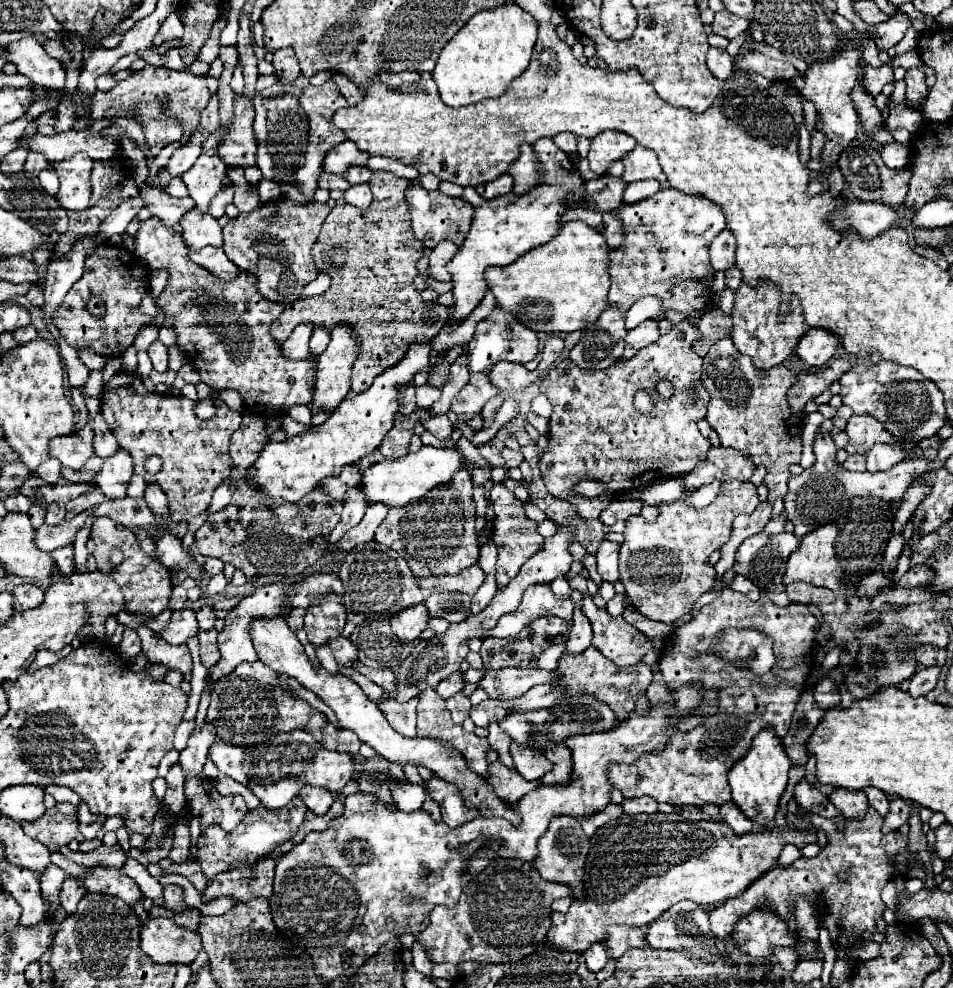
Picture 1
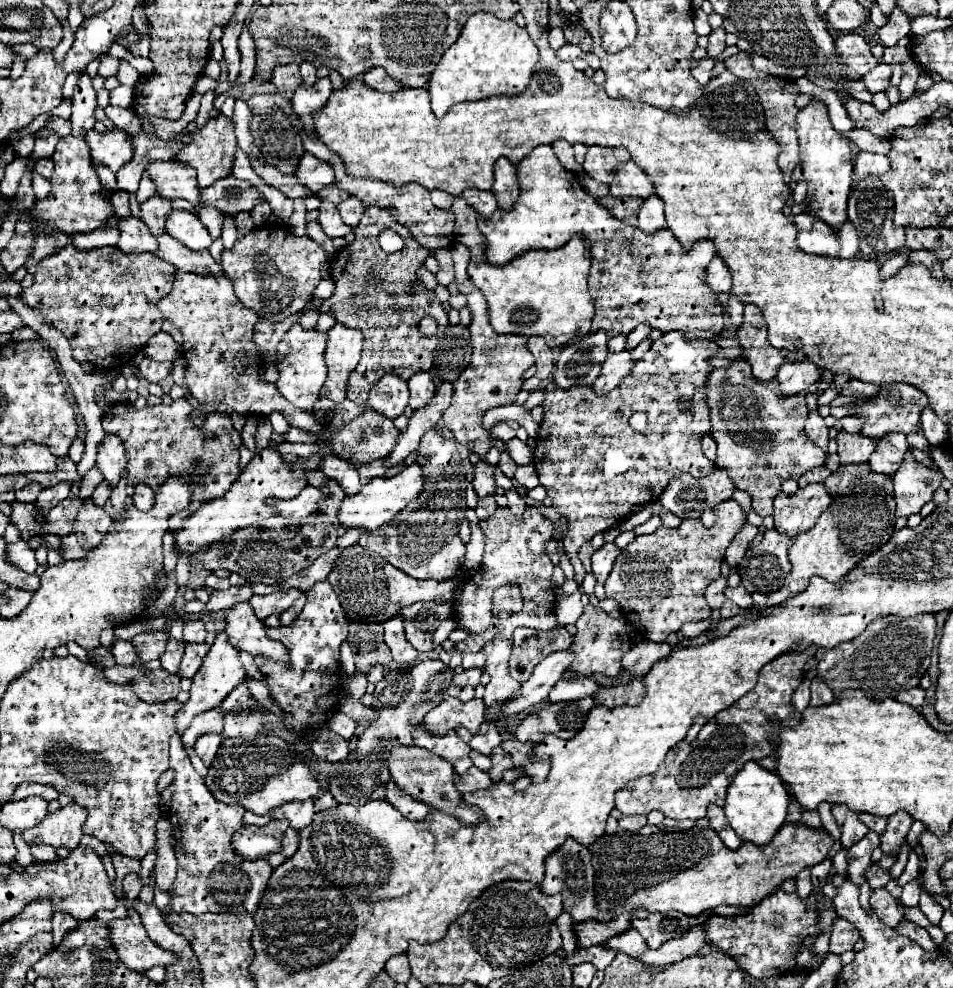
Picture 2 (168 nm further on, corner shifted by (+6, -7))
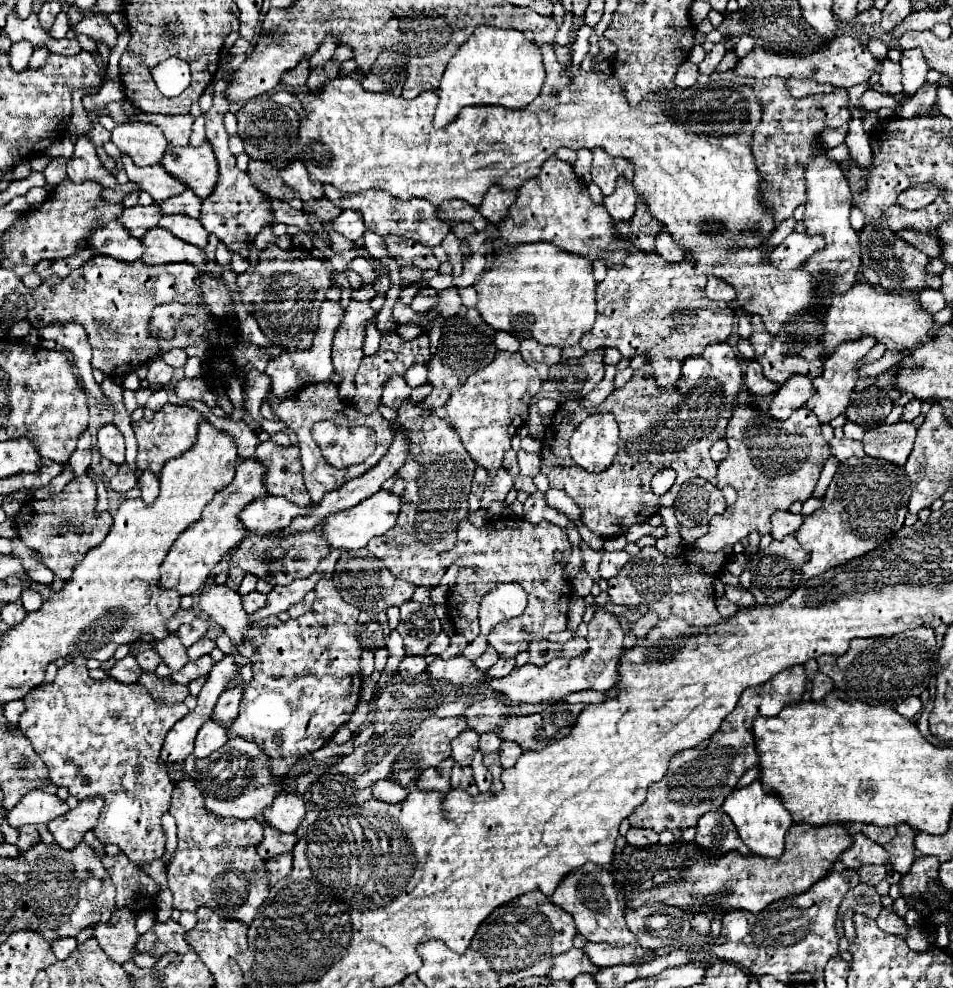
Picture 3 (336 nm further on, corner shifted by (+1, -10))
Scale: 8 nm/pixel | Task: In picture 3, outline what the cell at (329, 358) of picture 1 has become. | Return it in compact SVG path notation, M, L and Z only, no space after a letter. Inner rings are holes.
M350 301L344 311L344 321L340 323L334 343L332 343L332 363L336 373L342 377L338 383L338 395L342 401L350 401L356 393L354 389L354 373L364 357L364 337L366 337L366 321L374 319L376 313L368 303Z

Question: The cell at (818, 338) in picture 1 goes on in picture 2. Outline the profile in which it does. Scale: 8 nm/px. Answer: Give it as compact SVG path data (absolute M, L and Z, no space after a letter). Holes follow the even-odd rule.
M785 362L779 368L777 382L783 396L807 394L815 382L821 380L821 370L813 362Z

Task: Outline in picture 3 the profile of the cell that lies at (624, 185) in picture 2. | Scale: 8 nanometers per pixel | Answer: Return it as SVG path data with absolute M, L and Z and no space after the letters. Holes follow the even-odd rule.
M622 179L616 191L604 199L604 207L614 221L628 221L636 211L636 193L632 183Z

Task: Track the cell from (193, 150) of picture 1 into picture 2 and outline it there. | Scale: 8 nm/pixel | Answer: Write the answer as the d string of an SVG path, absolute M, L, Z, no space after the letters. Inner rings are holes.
M147 174L143 176L143 180L141 180L141 184L139 184L139 190L137 190L137 200L139 202L145 202L149 196L153 196L155 194L155 188L151 186L151 180L147 178Z

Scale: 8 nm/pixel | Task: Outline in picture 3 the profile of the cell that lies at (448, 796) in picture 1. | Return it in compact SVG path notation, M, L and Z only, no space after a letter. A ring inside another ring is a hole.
M384 779L372 785L372 793L376 799L382 799L386 803L400 803L404 797L408 797L408 787L402 787L394 779Z

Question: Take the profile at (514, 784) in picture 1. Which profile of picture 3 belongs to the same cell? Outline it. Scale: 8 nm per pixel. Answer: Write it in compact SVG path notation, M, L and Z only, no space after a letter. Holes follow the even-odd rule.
M458 763L452 767L452 787L454 789L464 789L470 795L478 795L478 787L472 781L472 769L470 767L460 767Z

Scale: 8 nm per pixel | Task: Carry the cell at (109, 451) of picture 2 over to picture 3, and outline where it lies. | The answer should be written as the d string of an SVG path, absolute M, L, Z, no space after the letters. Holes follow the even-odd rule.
M114 423L98 429L98 451L116 465L124 463L124 437Z

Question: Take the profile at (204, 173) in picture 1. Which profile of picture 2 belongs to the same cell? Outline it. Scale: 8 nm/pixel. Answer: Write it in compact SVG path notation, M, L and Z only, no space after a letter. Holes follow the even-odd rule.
M149 162L147 174L155 184L155 192L167 200L189 200L193 204L199 202L199 188L195 170L189 166L179 166L177 162Z

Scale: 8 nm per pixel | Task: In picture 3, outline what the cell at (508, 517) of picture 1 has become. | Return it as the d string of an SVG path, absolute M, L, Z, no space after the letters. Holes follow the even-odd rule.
M500 517L496 521L486 523L484 527L474 527L468 519L460 521L456 547L448 553L442 553L444 567L450 567L456 559L460 559L458 581L448 597L448 609L454 619L456 633L464 635L468 641L477 638L480 633L478 625L480 601L488 591L492 591L494 585L500 585L504 581L520 583L529 598L526 609L520 617L510 617L514 619L512 621L508 619L508 623L506 621L498 623L496 629L492 629L490 633L488 643L498 651L502 659L512 659L520 651L528 649L530 637L526 637L526 633L536 633L544 637L552 631L564 631L568 601L572 593L570 593L570 581L564 579L562 575L562 567L570 549L572 545L566 537L566 531L550 521L532 525L526 519ZM556 551L564 553L564 561L556 561ZM452 597L454 597L454 607L452 607Z

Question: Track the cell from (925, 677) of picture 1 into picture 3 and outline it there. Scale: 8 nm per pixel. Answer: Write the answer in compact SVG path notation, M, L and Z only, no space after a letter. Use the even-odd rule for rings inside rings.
M908 697L908 699L904 699L904 701L896 707L896 711L898 711L900 715L908 717L908 719L916 717L916 715L920 713L920 709L922 709L922 703L920 703L918 697Z

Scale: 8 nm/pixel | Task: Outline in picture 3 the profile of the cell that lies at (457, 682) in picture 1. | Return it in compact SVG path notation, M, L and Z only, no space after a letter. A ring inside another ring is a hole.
M500 659L490 671L486 671L486 677L488 679L492 679L492 677L506 677L508 673L512 673L512 669L514 669L514 659L510 659L510 661L504 661L504 659Z

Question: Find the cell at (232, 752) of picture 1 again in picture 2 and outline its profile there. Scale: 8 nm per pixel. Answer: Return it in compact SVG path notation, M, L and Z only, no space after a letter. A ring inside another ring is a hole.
M203 734L197 738L195 742L195 752L197 756L203 760L205 766L211 766L213 758L215 758L215 750L219 750L219 742L223 740L221 734Z

